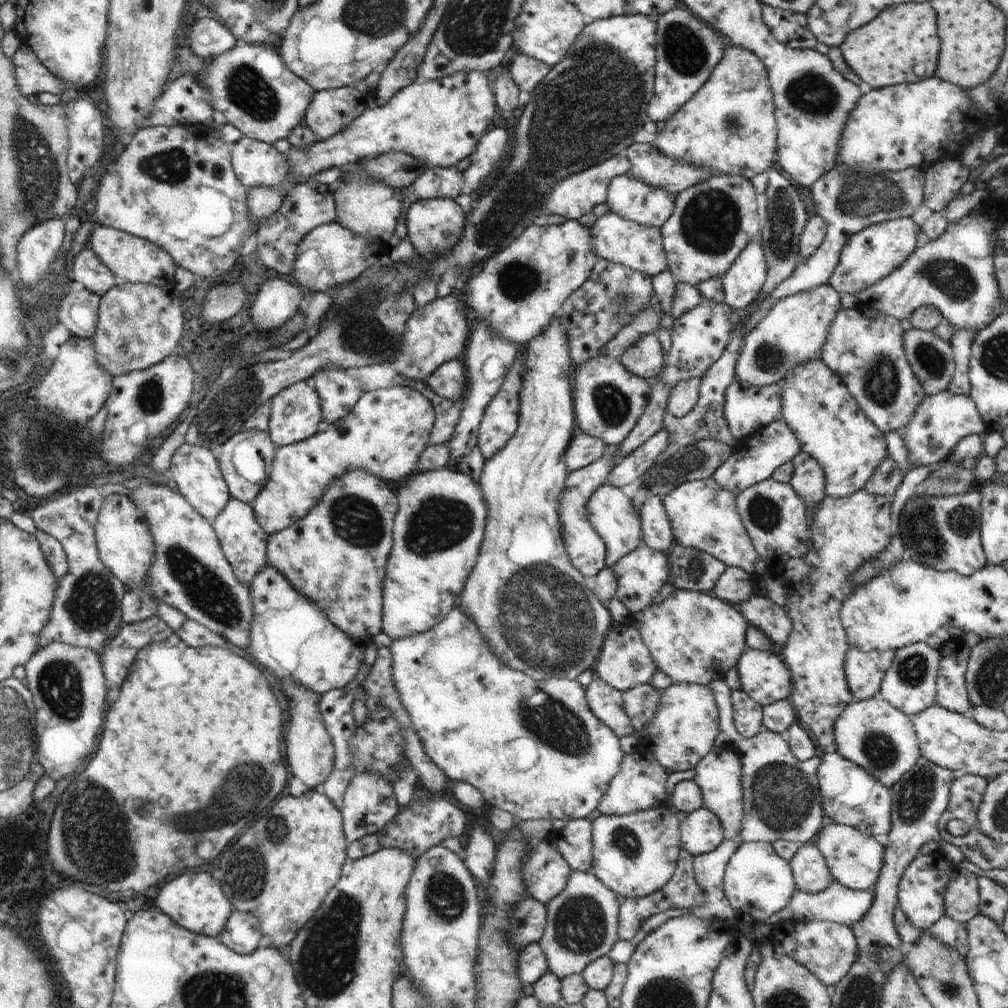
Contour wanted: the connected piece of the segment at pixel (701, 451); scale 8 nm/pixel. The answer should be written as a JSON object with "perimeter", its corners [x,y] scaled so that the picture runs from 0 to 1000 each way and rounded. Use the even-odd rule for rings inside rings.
{"perimeter":[[[698,436],[688,438],[680,446],[673,446],[651,461],[647,461],[637,472],[637,480],[641,482],[641,488],[649,488],[655,494],[659,494],[673,481],[683,477],[695,477],[707,472],[712,463],[722,456],[726,443],[711,437]]]}

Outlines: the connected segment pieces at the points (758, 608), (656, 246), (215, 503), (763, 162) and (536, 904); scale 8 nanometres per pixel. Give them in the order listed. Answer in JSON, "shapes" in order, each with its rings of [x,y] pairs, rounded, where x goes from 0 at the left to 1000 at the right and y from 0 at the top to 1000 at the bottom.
{"shapes":[[[[746,590],[740,597],[730,600],[744,620],[753,623],[774,645],[781,638],[787,622],[784,612],[761,591]]],[[[605,209],[585,225],[588,247],[593,256],[621,263],[627,268],[651,274],[662,267],[658,234],[653,225],[640,225]]],[[[183,439],[173,452],[167,470],[177,481],[180,491],[197,508],[206,518],[212,516],[222,506],[229,490],[222,476],[217,456],[210,451],[210,447],[202,443]]],[[[738,47],[720,48],[700,83],[660,124],[659,131],[645,143],[669,159],[741,178],[764,168],[772,151],[772,129],[758,63]]],[[[520,892],[513,897],[509,904],[505,928],[513,941],[516,942],[522,938],[534,936],[541,922],[542,898],[532,892]]]]}

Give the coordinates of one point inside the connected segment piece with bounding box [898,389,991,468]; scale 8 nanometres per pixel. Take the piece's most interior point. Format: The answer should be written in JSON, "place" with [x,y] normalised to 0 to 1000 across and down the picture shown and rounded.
{"place":[935,417]}

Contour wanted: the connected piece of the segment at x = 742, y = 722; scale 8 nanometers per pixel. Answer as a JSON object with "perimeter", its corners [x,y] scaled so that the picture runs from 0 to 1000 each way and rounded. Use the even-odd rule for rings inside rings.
{"perimeter":[[[726,686],[727,711],[730,724],[745,733],[757,721],[757,700],[746,694],[738,686]]]}

